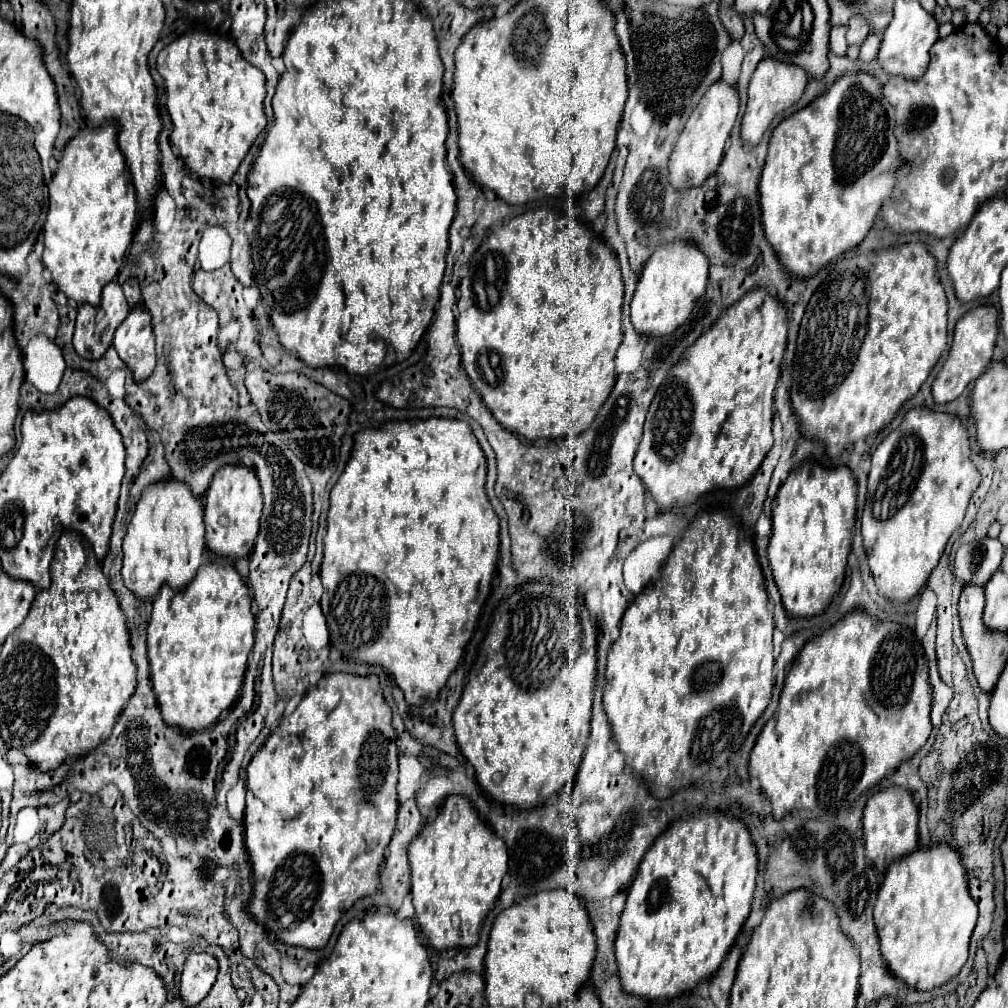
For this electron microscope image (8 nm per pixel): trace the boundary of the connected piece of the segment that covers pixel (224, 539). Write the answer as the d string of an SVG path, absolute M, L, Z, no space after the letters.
M226 465L218 473L204 497L204 525L206 545L222 557L248 557L258 535L258 521L262 513L262 491L254 471L242 465Z

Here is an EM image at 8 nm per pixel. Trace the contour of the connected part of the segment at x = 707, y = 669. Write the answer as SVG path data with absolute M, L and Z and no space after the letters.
M700 511L680 541L674 545L670 551L666 563L660 569L660 575L650 581L630 603L626 609L626 615L620 623L620 637L612 643L612 649L608 653L608 663L606 663L606 685L604 685L604 711L608 715L608 721L612 725L612 735L614 741L618 743L618 749L626 755L626 765L640 773L648 783L650 791L656 797L668 797L674 789L680 789L686 783L700 781L706 777L710 771L716 771L726 765L728 757L738 751L742 741L746 739L750 727L760 719L760 715L766 711L770 705L772 697L772 687L774 687L774 647L772 647L772 631L774 631L774 621L772 613L768 609L768 591L762 575L762 567L756 557L756 549L750 537L744 535L740 527L736 527L734 517L724 511Z

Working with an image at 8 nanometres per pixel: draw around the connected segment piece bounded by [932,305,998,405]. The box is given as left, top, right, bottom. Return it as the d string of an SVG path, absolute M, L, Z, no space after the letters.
M980 305L976 309L970 309L956 323L948 357L932 383L932 395L936 403L942 405L942 403L954 401L968 387L970 381L976 381L984 373L996 347L996 335L998 335L998 311L992 305Z

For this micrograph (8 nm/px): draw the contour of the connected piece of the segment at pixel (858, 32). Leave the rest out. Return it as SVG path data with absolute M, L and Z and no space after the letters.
M854 15L848 23L848 35L846 35L848 43L860 45L868 33L870 33L870 25L866 23L866 19L862 15Z

